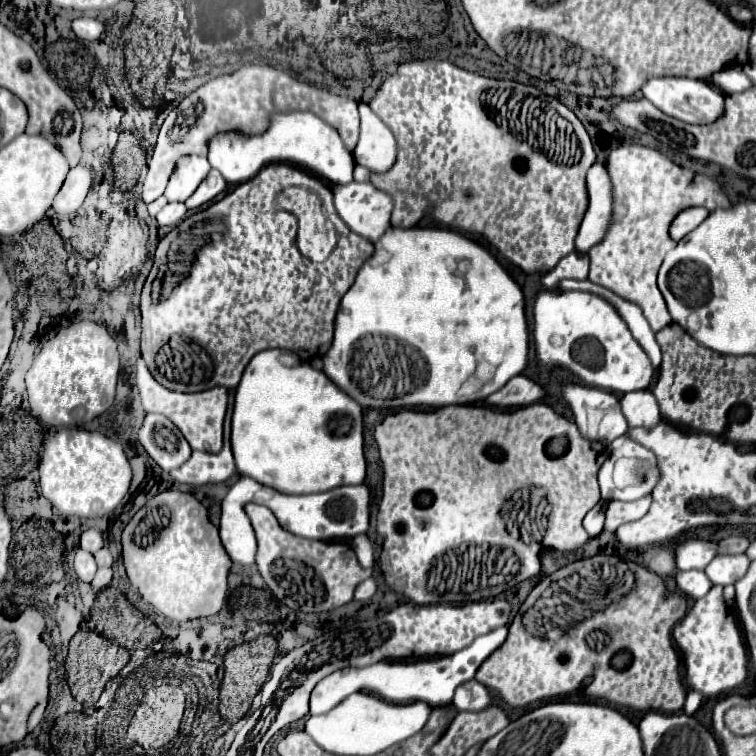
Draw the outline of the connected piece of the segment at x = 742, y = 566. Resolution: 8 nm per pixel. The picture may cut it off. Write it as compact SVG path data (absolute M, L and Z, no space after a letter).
M737 554L737 556L715 556L711 560L711 564L705 568L707 578L713 584L735 584L749 568L749 558L745 554Z

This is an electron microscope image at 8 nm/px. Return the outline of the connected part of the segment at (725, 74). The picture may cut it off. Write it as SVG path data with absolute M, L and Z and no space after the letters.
M727 68L727 70L713 74L711 84L721 88L725 94L741 94L743 90L753 88L753 82L747 78L747 74L733 70L733 68Z

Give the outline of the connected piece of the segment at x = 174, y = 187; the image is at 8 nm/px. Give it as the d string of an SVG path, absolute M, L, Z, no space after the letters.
M183 156L179 158L169 184L165 188L165 198L169 202L185 202L197 186L207 178L209 162L203 156Z

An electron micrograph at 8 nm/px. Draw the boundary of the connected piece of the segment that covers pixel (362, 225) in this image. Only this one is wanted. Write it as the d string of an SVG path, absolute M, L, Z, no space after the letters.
M371 182L335 184L331 190L339 216L359 236L377 242L391 228L393 198Z

